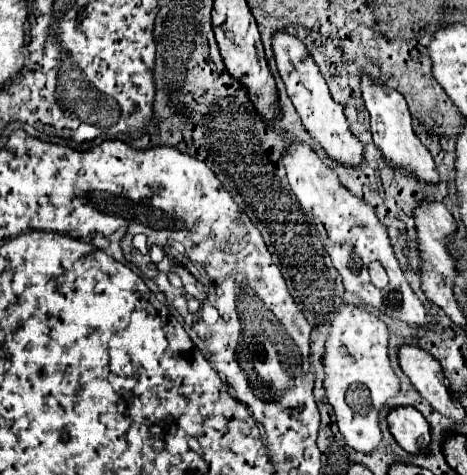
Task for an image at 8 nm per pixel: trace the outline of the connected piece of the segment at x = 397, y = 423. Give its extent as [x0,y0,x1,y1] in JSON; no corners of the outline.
[388,407,430,453]

